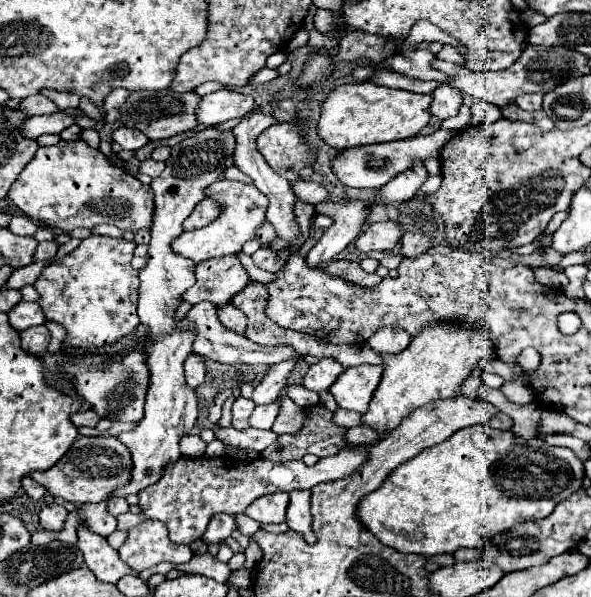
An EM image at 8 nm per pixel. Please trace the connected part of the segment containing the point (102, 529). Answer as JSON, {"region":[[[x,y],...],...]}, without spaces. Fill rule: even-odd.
{"region":[[[108,501],[86,503],[78,507],[78,515],[82,517],[82,523],[102,537],[108,537],[116,529],[116,517],[108,513],[106,503]]]}

